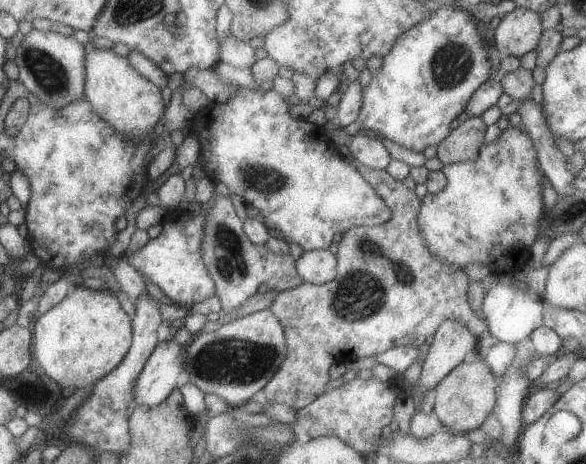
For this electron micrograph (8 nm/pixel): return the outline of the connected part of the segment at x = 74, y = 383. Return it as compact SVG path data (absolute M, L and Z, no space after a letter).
M81 283L59 304L42 314L35 322L33 360L37 361L47 376L63 388L85 389L106 377L125 358L132 345L132 320L121 307L117 295L106 287L92 290Z

